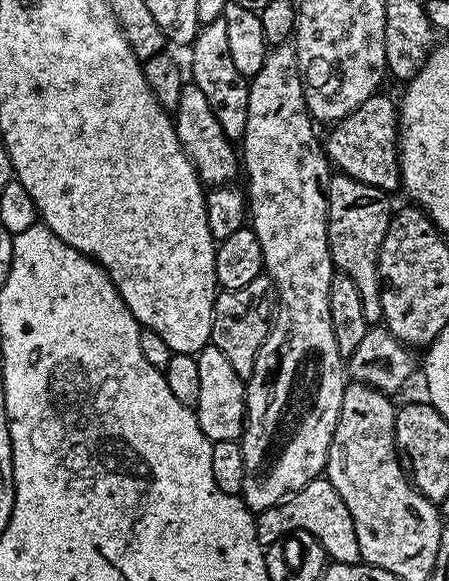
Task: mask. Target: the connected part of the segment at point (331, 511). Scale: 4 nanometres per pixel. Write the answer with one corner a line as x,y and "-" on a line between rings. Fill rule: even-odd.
327,478
307,482
307,486
303,486
298,492
292,492
275,506
256,513
255,519
257,537
263,546
284,541
290,534
306,532
321,543
330,561
338,564
362,563
359,538
355,538
355,522
351,522
351,514
343,498
339,498
335,486
331,486

